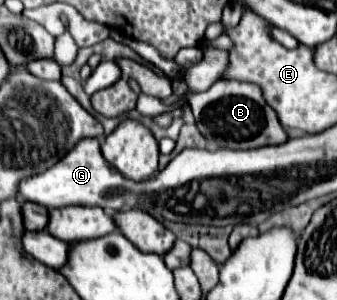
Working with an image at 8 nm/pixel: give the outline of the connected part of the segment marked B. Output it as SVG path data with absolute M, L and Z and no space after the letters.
M216 81L208 91L190 95L190 109L194 113L200 133L206 137L208 149L256 149L264 145L280 145L288 139L274 109L262 99L262 91L244 81Z

